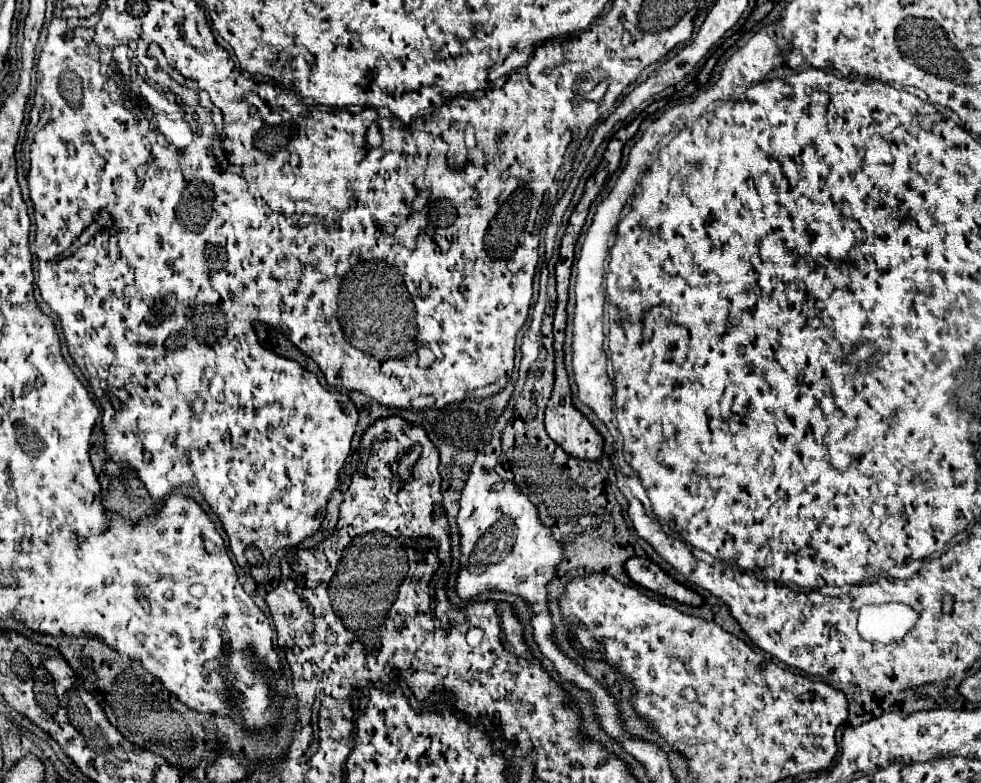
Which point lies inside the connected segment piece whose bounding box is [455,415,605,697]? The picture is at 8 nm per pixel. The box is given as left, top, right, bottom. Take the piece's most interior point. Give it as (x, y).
(521, 559)

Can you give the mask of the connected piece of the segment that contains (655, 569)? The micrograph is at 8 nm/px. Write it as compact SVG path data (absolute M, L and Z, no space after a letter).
M631 557L631 561L627 561L627 577L631 577L635 585L665 595L669 599L675 599L679 603L695 605L695 607L701 605L701 597L695 591L673 581L667 573L659 569L659 565L655 565L647 557Z

